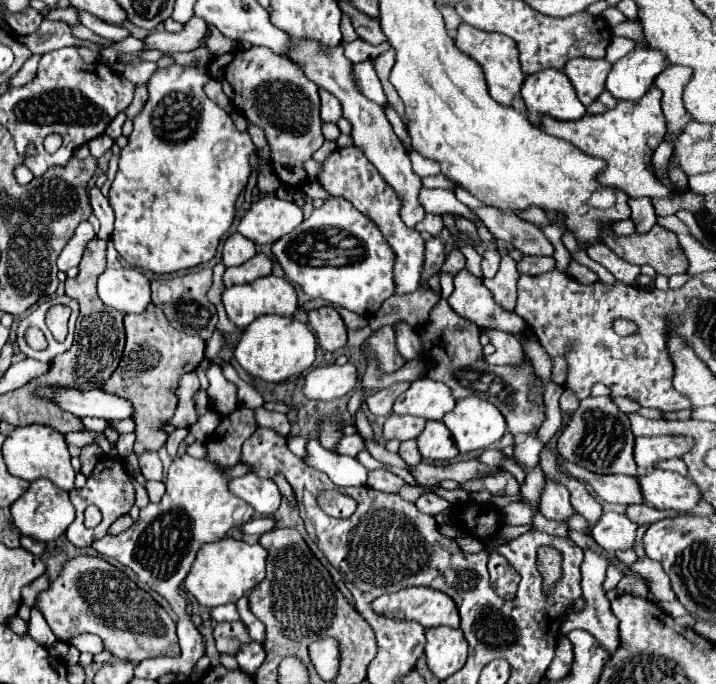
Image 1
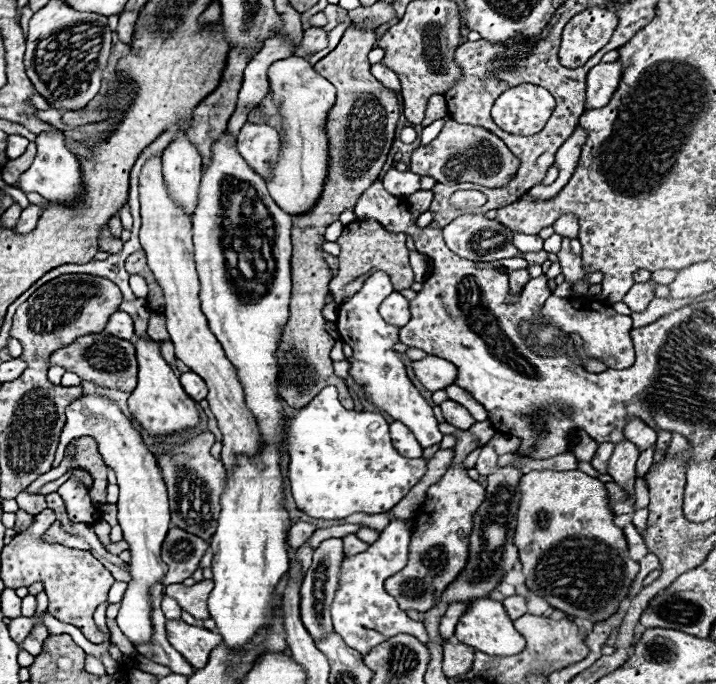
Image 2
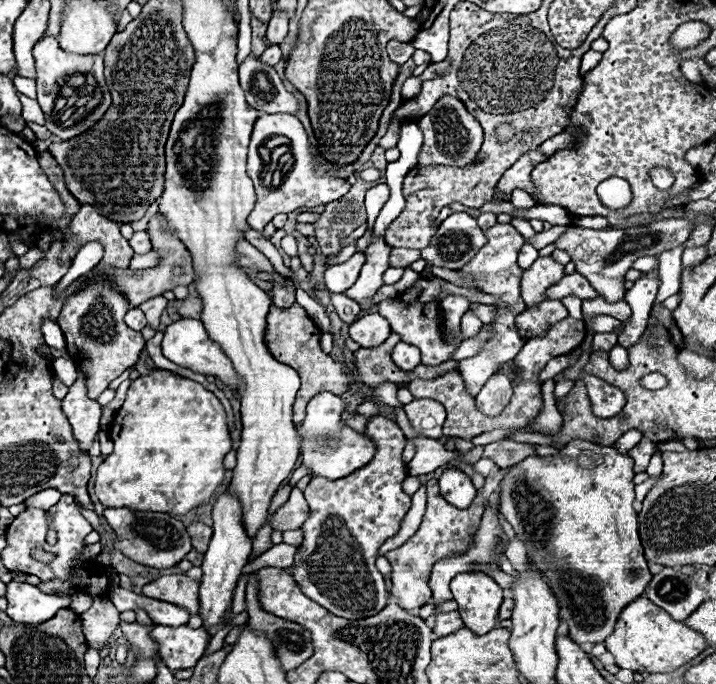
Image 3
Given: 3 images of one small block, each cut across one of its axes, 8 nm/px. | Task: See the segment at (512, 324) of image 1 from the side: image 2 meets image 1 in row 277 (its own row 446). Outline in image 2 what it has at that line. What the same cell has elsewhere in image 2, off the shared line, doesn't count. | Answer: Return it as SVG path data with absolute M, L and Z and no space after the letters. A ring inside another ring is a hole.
M447 422L438 424L442 434L452 434L460 438L454 447L454 459L446 474L440 482L432 484L428 488L428 498L418 510L414 518L414 534L410 542L408 552L408 564L398 574L386 578L386 592L392 594L402 610L418 610L426 612L434 602L442 596L444 588L454 582L454 578L462 572L466 566L466 554L468 554L468 536L472 532L472 516L478 510L478 506L484 502L484 486L480 482L474 482L468 478L468 472L464 470L462 462L467 455L477 448L476 437L465 430L458 430ZM432 548L432 566L428 566L426 554Z

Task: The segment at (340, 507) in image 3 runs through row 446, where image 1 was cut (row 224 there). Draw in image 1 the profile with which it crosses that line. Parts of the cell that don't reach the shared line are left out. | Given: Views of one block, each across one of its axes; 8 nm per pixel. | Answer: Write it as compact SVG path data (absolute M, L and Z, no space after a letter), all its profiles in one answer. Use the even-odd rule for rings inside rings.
M358 146L348 148L336 148L320 166L318 172L318 184L330 194L330 196L344 196L350 200L366 218L370 218L380 230L386 242L396 252L396 264L394 264L394 280L396 280L396 294L408 294L420 288L422 268L424 268L424 240L416 230L410 230L400 220L400 208L402 200L394 192L394 188L380 176L380 172L368 162L364 152Z

